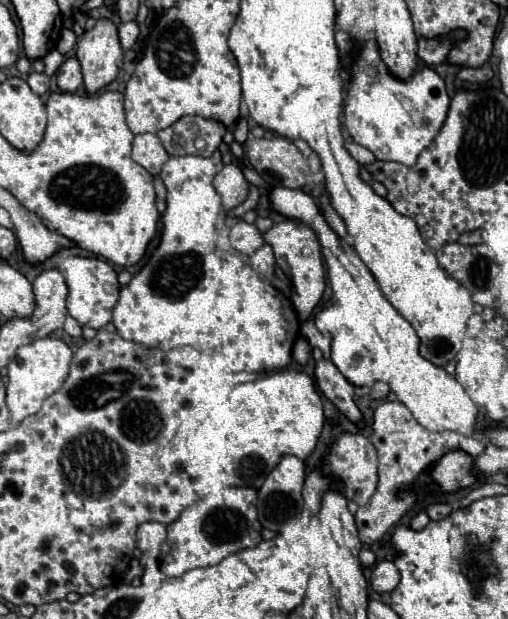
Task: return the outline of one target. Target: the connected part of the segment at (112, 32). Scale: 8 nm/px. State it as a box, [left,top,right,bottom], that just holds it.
[75,20,123,94]

